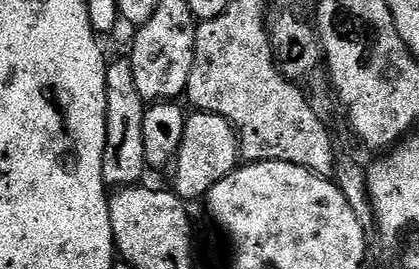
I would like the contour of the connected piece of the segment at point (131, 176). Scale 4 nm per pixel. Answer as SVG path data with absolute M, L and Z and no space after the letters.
M127 59L110 60L107 75L107 147L103 155L103 179L109 187L133 187L147 174L143 151L143 119L147 103L135 87L135 71Z

